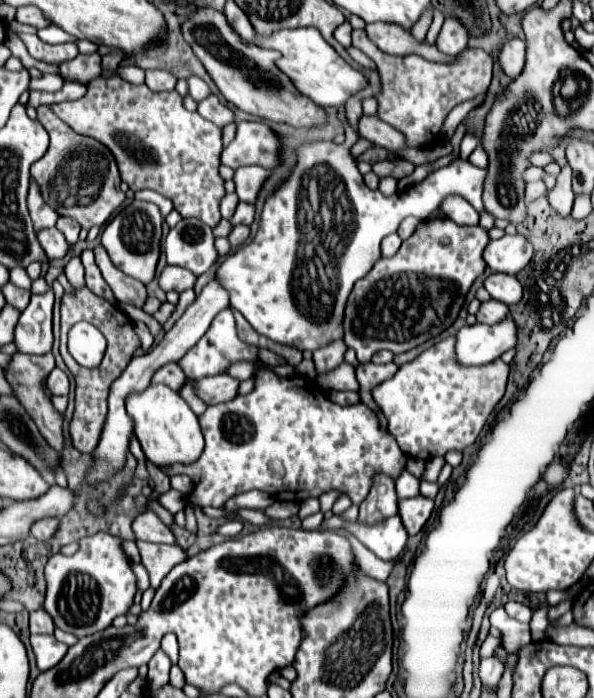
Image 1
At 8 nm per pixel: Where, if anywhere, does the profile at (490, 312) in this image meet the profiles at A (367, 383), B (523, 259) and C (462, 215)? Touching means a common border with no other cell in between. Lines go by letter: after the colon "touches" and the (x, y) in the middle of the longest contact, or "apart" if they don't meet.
A: apart
B: apart
C: apart

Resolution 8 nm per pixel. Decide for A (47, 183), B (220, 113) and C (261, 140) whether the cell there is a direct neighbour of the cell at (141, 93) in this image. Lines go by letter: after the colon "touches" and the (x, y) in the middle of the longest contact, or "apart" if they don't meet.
A: touches (90, 137)
B: touches (208, 120)
C: touches (219, 156)

